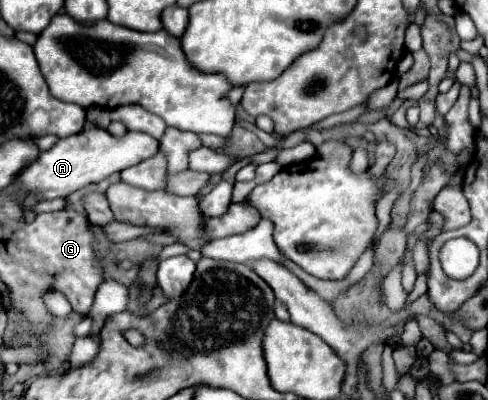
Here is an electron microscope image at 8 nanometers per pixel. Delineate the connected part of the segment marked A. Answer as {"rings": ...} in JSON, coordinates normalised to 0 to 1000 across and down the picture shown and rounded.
{"rings":[[[184,320],[168,325],[164,335],[148,335],[139,345],[119,350],[111,370],[98,380],[82,380],[82,395],[66,405],[33,450],[33,465],[41,470],[41,485],[82,485],[90,500],[111,495],[135,495],[148,480],[205,455],[230,435],[246,435],[250,425],[279,415],[303,395],[311,395],[324,380],[324,350],[307,335],[262,325],[254,340],[230,340],[217,320]]]}

